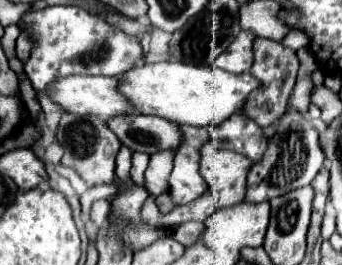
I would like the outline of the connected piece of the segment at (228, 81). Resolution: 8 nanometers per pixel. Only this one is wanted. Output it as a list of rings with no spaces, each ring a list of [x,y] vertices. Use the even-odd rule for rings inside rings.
[[[151,63],[123,73],[123,93],[145,115],[157,115],[177,125],[211,127],[241,113],[251,91],[261,89],[259,79],[251,73],[227,73],[219,67],[187,65],[187,63]]]

